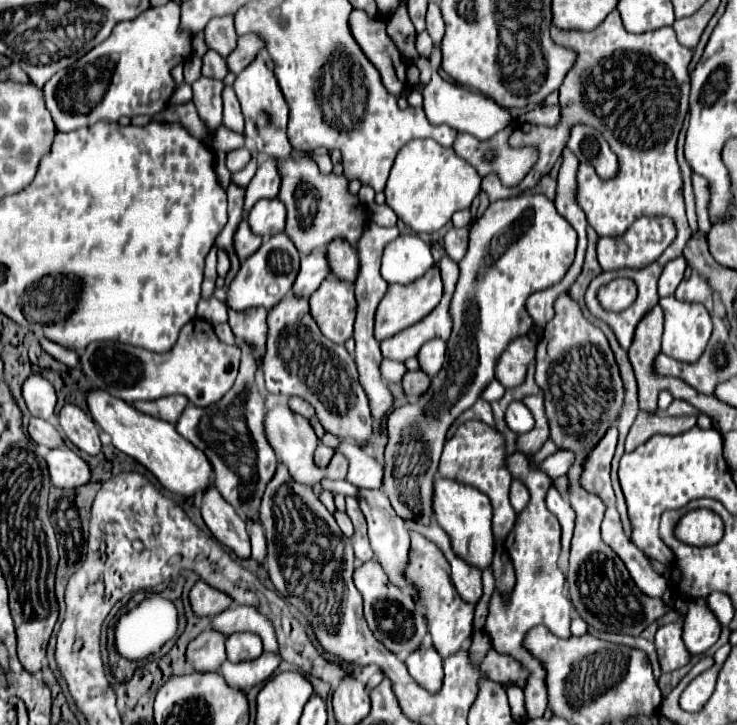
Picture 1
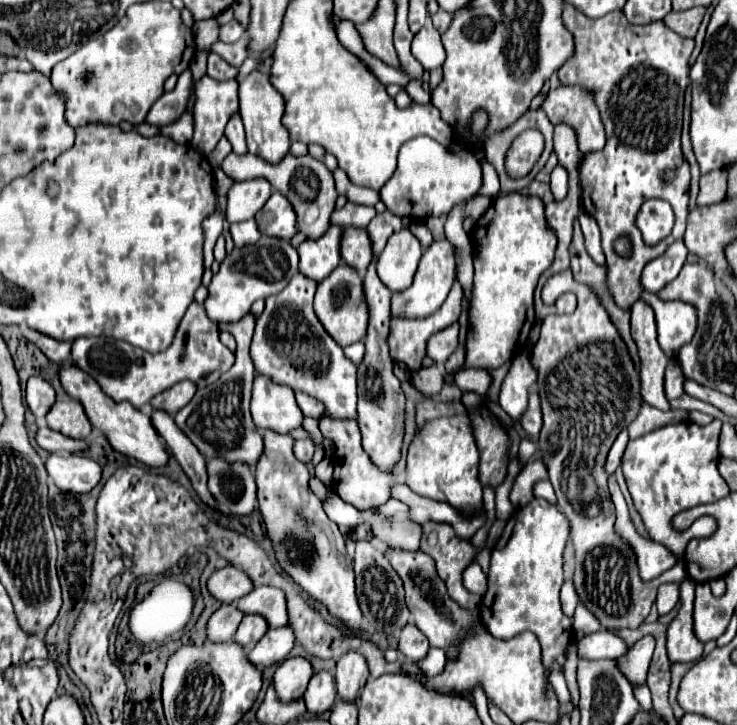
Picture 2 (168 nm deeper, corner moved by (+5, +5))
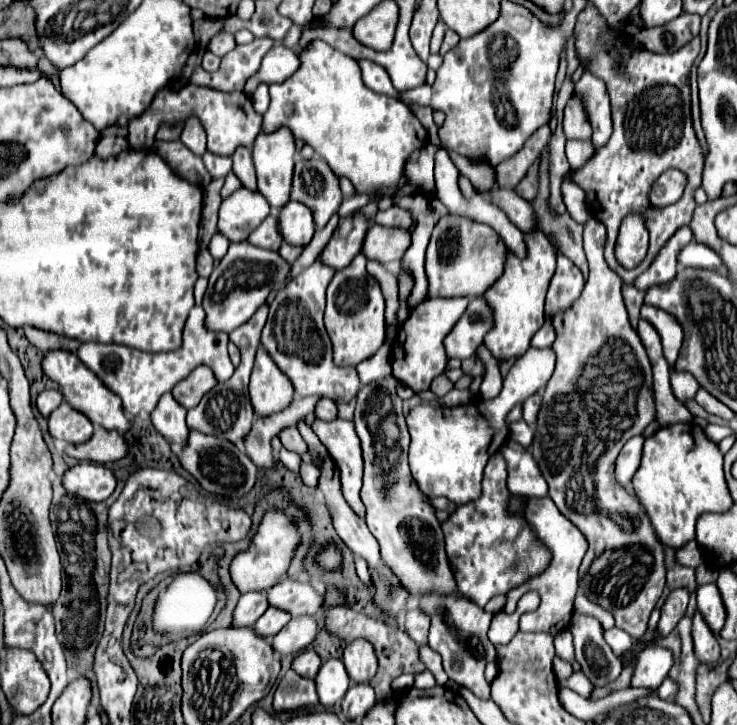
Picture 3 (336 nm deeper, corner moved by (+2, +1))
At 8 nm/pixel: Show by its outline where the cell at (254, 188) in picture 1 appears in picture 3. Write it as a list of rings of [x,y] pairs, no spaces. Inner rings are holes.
[[[241,188],[221,202],[217,230],[229,242],[243,242],[269,214],[271,208],[267,208],[267,200],[259,192]]]

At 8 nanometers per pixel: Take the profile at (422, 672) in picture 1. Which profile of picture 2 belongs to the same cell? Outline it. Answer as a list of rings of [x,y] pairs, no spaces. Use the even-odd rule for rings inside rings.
[[[408,624],[402,628],[400,640],[398,640],[398,650],[412,662],[420,662],[428,656],[430,644],[428,644],[428,638],[414,624]]]

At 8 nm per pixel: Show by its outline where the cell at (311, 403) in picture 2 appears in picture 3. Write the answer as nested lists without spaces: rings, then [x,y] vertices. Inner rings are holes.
[[[321,398],[315,408],[315,414],[321,420],[335,420],[337,418],[337,404],[331,398]]]

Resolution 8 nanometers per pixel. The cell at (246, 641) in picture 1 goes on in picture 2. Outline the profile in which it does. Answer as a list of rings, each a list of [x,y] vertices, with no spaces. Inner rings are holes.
[[[248,614],[242,618],[236,634],[234,634],[234,642],[240,644],[242,648],[250,650],[256,646],[256,642],[268,632],[268,624],[262,616],[258,614]]]

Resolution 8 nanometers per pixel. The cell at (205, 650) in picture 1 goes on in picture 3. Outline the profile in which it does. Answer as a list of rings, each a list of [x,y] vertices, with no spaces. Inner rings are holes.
[[[247,592],[239,598],[239,604],[233,614],[233,624],[235,626],[255,624],[267,608],[269,608],[269,602],[265,592]]]

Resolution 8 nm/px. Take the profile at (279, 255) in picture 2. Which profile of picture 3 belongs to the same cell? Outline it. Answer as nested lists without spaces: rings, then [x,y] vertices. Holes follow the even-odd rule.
[[[249,242],[231,244],[229,252],[221,260],[217,268],[213,268],[207,284],[207,292],[203,296],[203,310],[205,310],[205,328],[211,332],[231,332],[245,324],[255,310],[267,300],[269,292],[275,288],[279,290],[287,282],[289,264],[271,250],[263,250],[251,246]]]

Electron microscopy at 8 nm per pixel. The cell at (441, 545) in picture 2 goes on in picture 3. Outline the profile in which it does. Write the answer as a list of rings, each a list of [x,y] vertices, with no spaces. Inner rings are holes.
[[[501,452],[491,456],[491,460],[485,466],[483,476],[483,494],[477,500],[471,500],[463,506],[459,506],[447,522],[443,522],[443,534],[445,534],[445,546],[447,556],[451,560],[451,568],[455,572],[455,580],[459,584],[459,592],[467,596],[477,606],[485,606],[493,596],[507,594],[511,588],[517,588],[531,580],[533,576],[539,576],[539,572],[545,572],[551,564],[551,550],[535,536],[533,526],[525,520],[523,512],[509,512],[509,500],[511,492],[507,488],[507,464]]]

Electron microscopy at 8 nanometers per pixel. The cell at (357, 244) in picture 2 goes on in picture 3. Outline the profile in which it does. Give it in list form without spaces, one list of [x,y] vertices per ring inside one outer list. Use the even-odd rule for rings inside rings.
[[[373,224],[363,242],[363,254],[369,260],[379,260],[381,264],[387,264],[391,260],[399,262],[409,246],[411,246],[409,230]]]

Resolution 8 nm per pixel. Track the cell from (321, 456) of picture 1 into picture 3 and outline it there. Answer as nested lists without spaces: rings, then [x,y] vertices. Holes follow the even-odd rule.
[[[289,426],[289,428],[281,430],[279,432],[279,440],[291,452],[297,452],[297,454],[305,454],[307,452],[307,444],[305,444],[305,440],[301,438],[301,434],[299,434],[299,430],[295,426]]]

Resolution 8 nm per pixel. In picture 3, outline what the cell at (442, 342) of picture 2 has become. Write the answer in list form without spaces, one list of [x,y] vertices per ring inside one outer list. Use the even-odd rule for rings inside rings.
[[[483,296],[473,298],[465,314],[445,338],[447,356],[459,360],[475,356],[477,348],[483,344],[483,338],[493,328],[493,324],[493,308],[487,304],[487,300]]]

